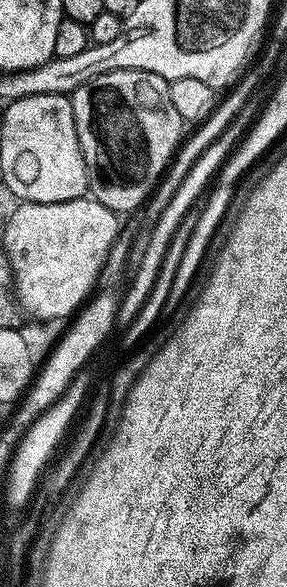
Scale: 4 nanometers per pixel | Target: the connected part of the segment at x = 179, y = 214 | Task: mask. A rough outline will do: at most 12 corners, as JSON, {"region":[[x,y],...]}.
{"region":[[252,94],[204,152],[152,226],[140,267],[119,299],[131,326],[156,282],[171,238],[265,107]]}

